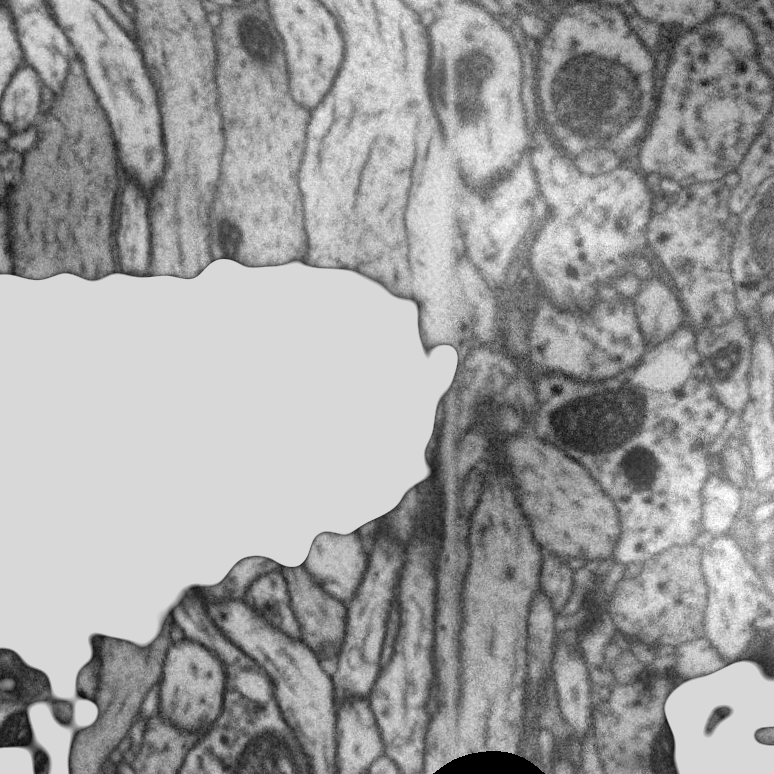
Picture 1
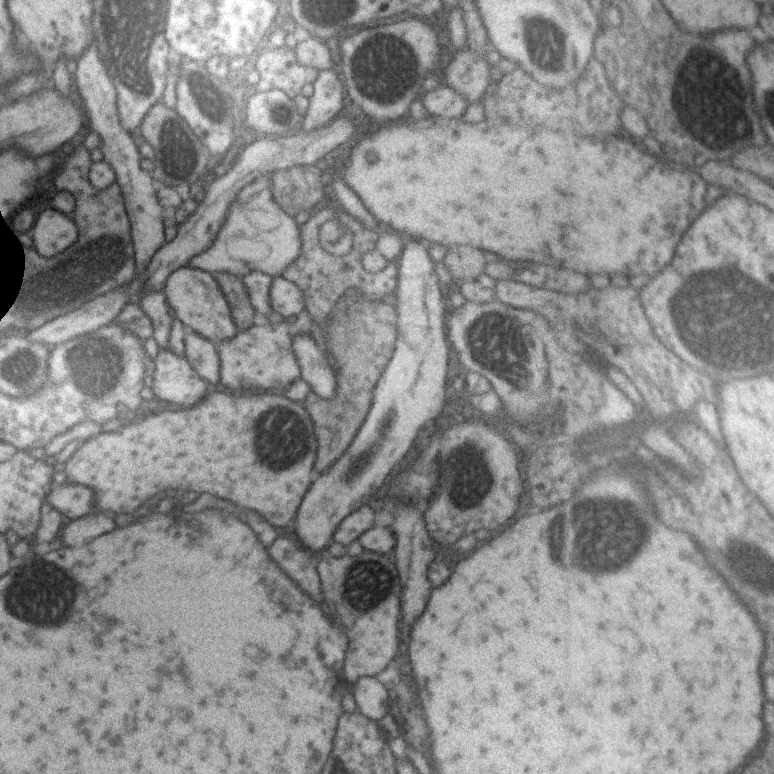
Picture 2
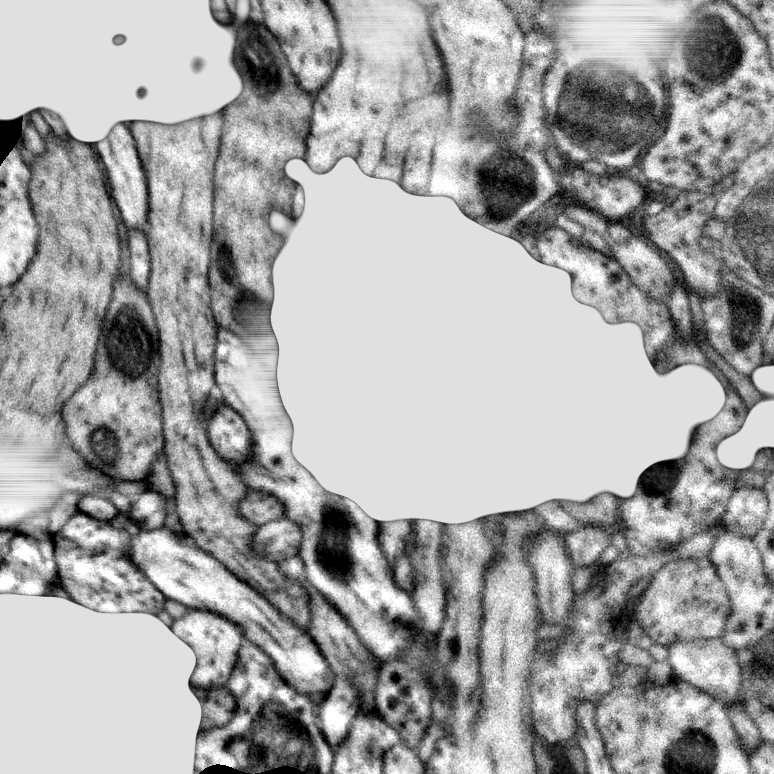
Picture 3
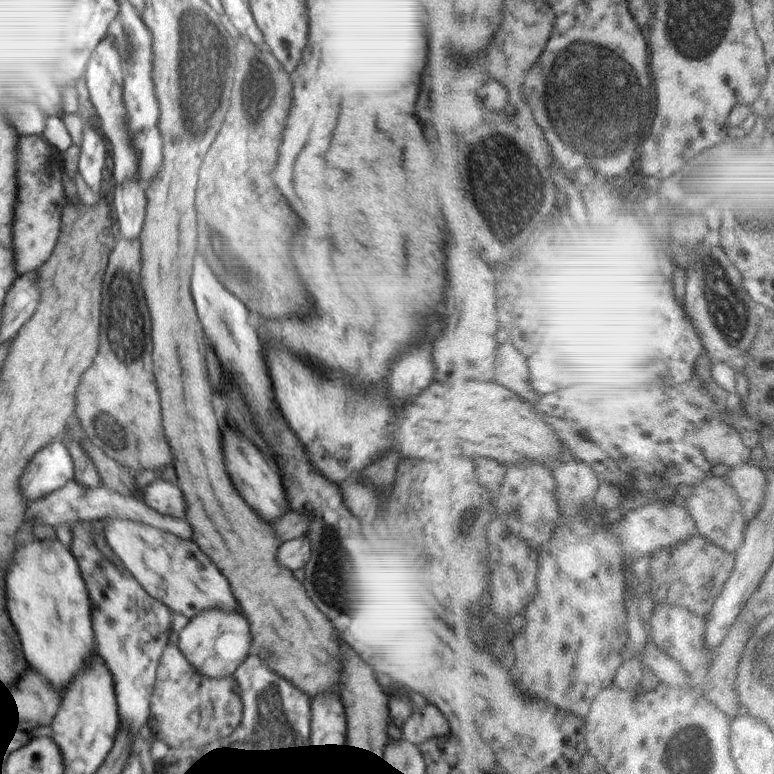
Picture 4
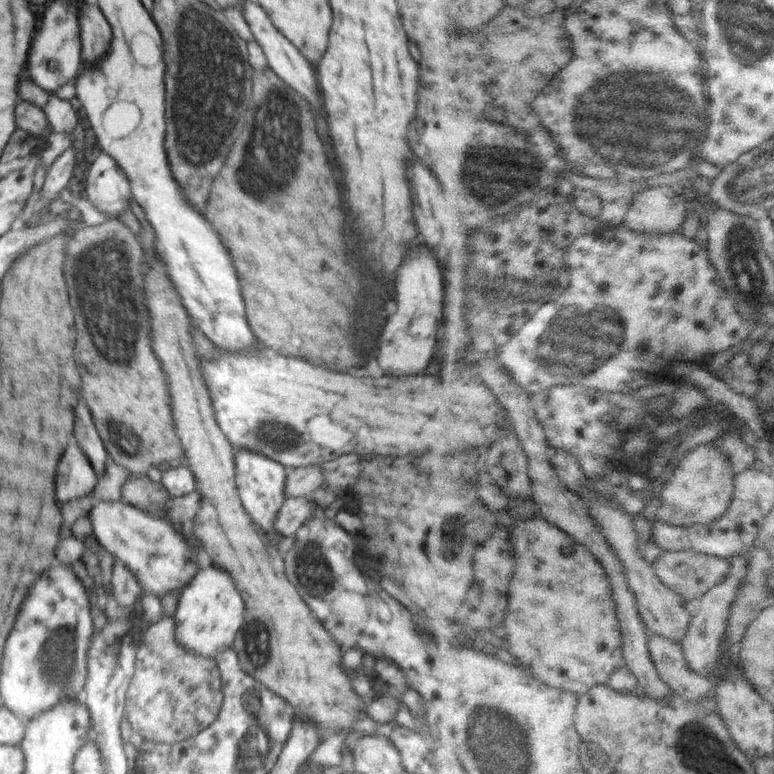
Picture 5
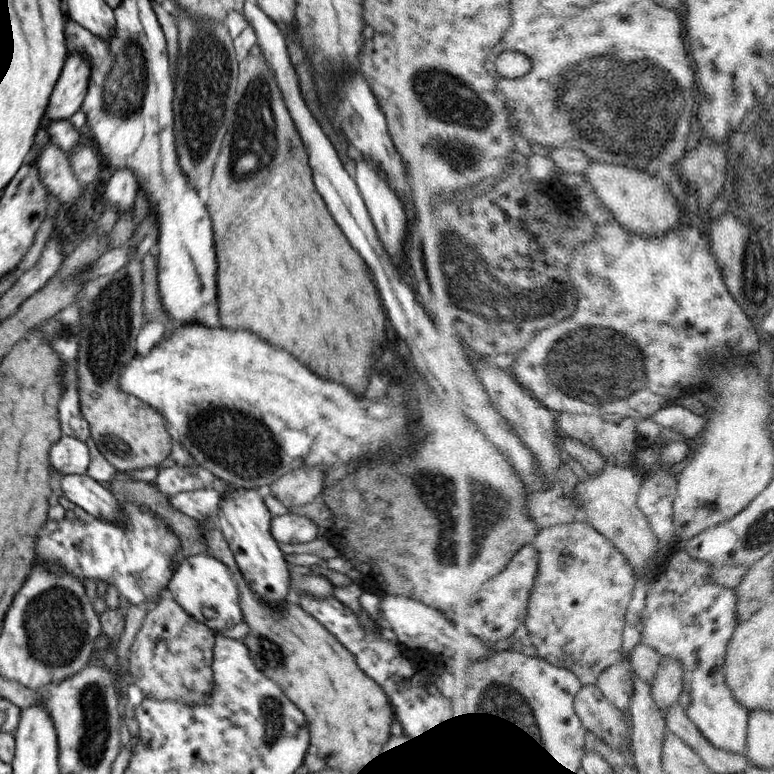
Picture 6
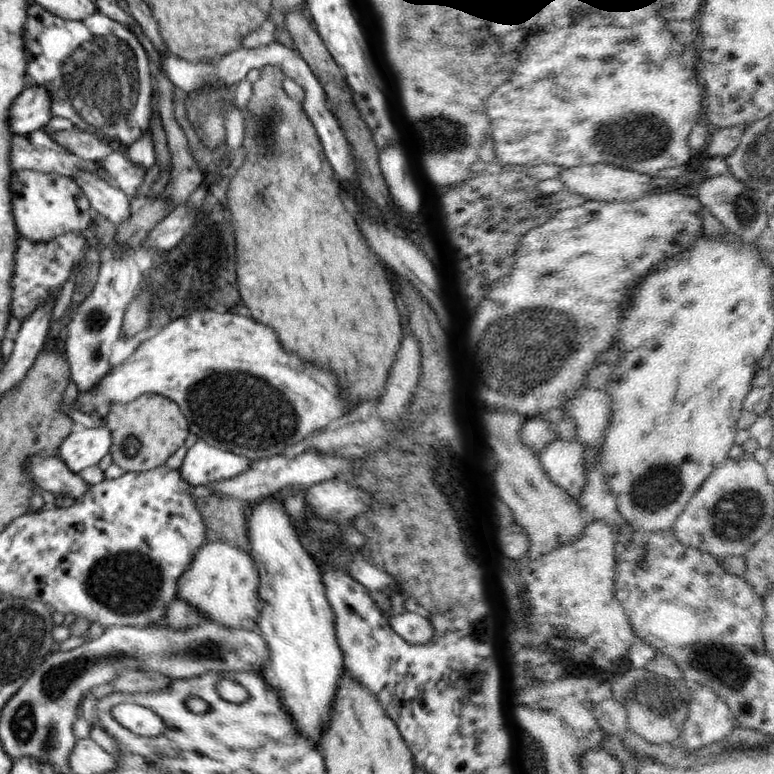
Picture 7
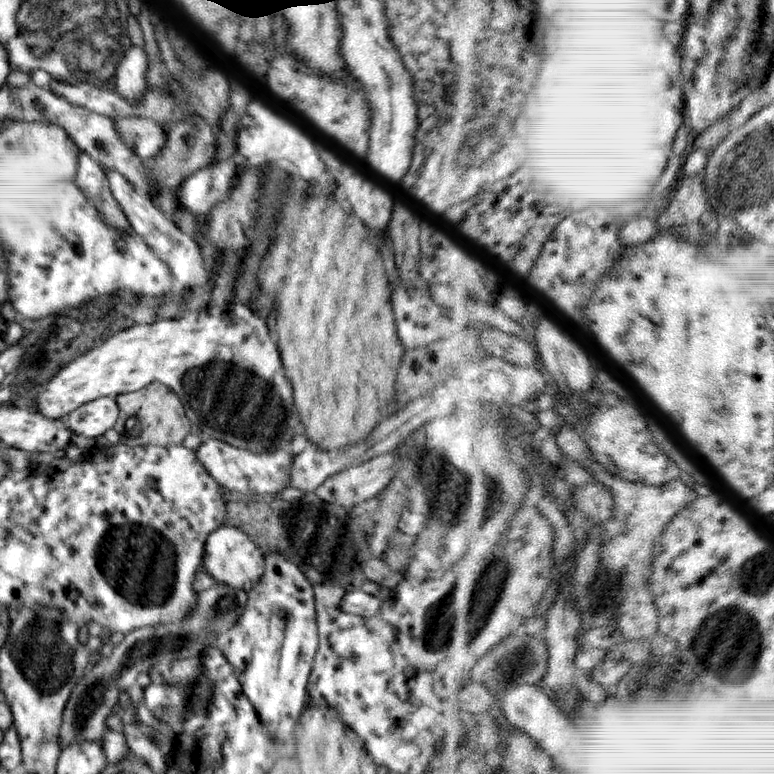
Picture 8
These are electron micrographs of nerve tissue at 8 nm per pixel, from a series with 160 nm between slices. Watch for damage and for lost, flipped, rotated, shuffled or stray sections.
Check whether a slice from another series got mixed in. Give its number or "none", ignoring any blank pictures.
2

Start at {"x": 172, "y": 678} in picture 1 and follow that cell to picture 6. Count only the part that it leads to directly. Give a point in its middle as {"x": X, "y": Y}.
{"x": 206, "y": 589}

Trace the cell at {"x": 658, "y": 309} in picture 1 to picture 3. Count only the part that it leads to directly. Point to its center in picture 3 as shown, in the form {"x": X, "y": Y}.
{"x": 642, "y": 263}

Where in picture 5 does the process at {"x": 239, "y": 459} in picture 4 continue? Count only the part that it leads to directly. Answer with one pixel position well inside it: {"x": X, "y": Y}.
{"x": 262, "y": 481}

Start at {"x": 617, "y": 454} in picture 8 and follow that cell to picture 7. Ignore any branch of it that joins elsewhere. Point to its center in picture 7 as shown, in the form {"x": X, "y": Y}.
{"x": 567, "y": 461}

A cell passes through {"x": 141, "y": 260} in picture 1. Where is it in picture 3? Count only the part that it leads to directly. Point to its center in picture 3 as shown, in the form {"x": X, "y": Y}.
{"x": 115, "y": 146}

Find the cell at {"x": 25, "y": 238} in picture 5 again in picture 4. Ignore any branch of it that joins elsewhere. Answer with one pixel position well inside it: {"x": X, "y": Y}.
{"x": 22, "y": 301}

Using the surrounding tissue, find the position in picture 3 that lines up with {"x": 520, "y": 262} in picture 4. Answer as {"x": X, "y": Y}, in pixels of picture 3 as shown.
{"x": 513, "y": 228}

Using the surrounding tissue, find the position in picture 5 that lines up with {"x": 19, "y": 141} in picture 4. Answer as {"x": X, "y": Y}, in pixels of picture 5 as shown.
{"x": 3, "y": 129}

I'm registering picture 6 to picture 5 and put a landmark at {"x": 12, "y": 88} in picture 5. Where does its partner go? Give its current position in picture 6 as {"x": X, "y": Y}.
{"x": 39, "y": 111}

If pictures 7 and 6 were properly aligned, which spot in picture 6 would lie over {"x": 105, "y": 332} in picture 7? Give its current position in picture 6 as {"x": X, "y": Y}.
{"x": 67, "y": 343}

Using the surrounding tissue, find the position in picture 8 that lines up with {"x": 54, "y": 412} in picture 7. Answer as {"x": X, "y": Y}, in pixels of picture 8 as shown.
{"x": 66, "y": 387}

